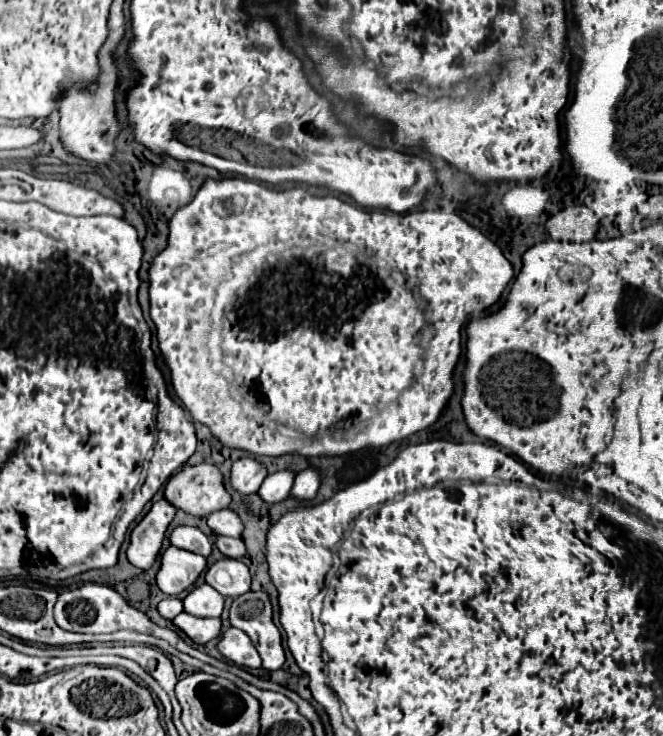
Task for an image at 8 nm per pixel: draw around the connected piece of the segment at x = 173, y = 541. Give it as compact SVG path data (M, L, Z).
M176 526L172 530L172 534L168 536L168 542L170 542L170 546L190 550L200 556L210 556L210 552L212 552L210 538L192 526Z

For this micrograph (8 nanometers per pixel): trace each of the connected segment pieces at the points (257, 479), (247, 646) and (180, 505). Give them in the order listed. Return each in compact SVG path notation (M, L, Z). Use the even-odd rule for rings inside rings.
M244 456L232 464L230 484L240 494L256 494L264 478L266 478L266 468L252 456Z
M228 628L222 634L216 648L228 662L234 662L236 666L260 668L258 652L254 652L250 638L246 638L246 634L242 634L242 630L238 630L238 628Z
M212 464L186 466L170 478L164 488L164 500L176 510L204 518L216 510L228 508L230 494L222 484L222 474Z

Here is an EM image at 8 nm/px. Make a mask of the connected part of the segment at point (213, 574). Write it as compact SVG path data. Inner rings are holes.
M222 558L208 568L206 584L210 584L222 596L236 598L250 590L250 572L246 564L232 558Z

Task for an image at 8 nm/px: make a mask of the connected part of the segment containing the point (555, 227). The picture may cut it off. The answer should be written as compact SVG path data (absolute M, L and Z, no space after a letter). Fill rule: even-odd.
M570 206L544 222L550 240L588 242L598 232L598 218L588 206Z

